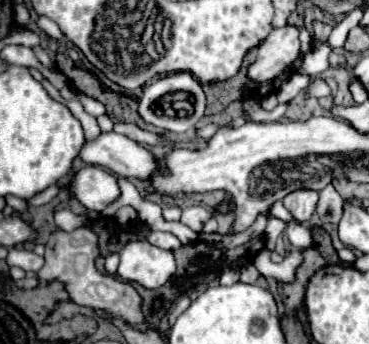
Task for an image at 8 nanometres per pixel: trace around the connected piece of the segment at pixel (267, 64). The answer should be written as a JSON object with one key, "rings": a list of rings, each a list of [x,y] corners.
{"rings":[[[285,25],[273,29],[267,39],[259,45],[257,61],[248,68],[248,77],[256,83],[273,81],[299,57],[299,29]]]}

